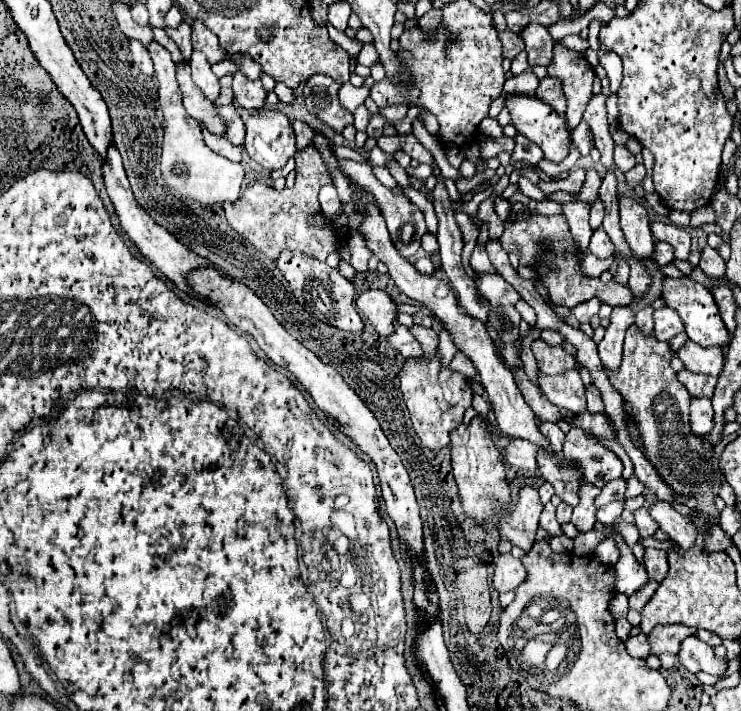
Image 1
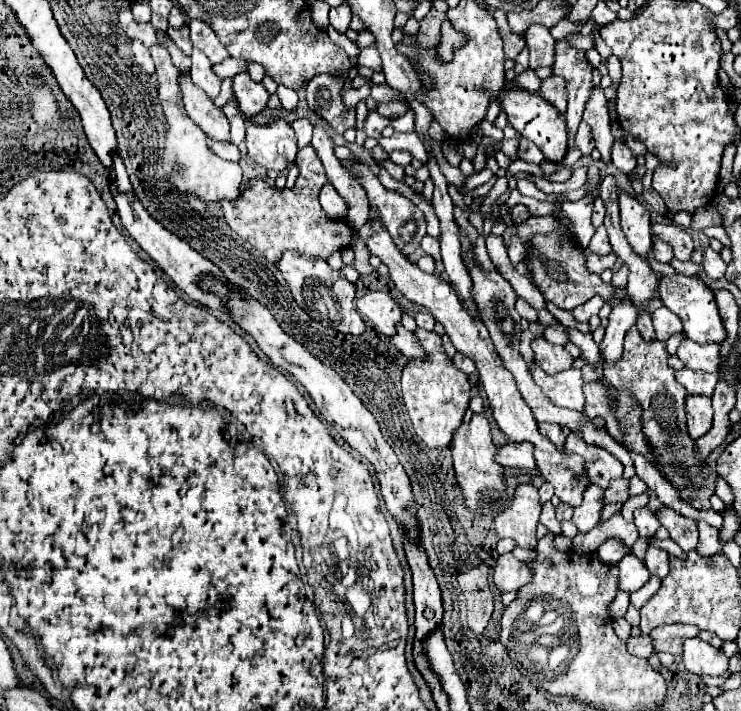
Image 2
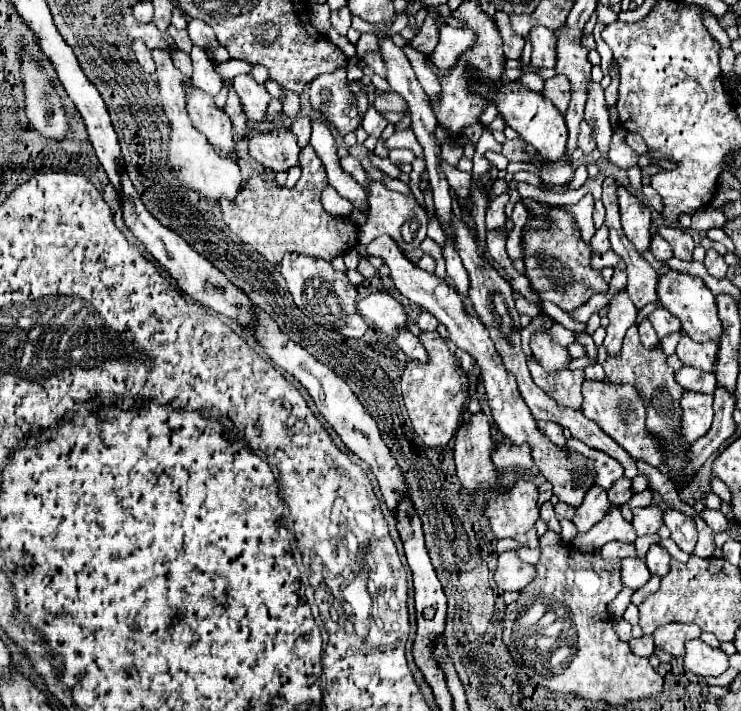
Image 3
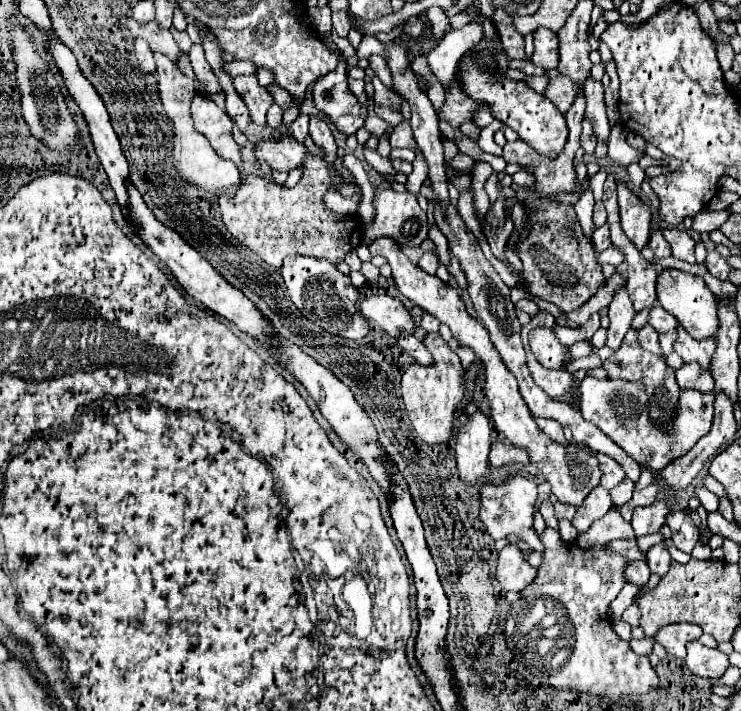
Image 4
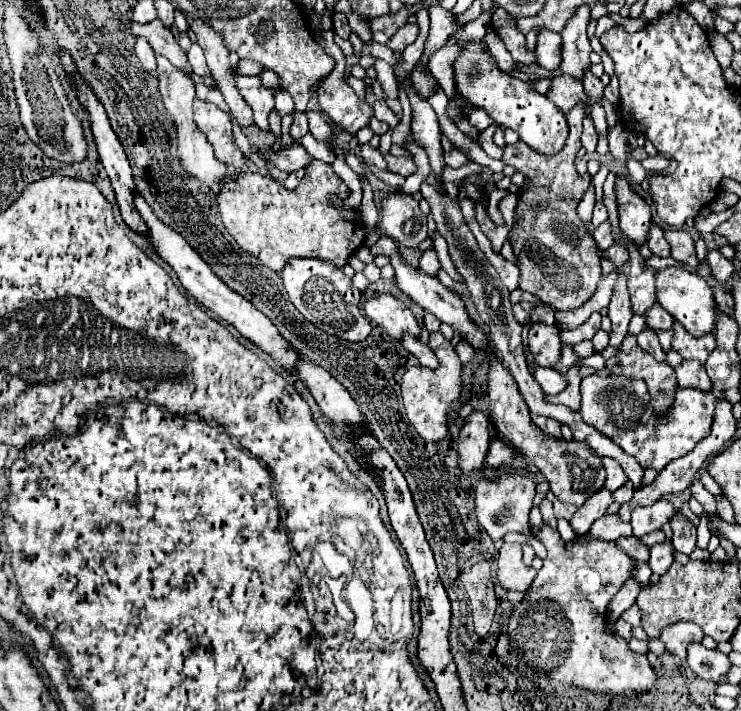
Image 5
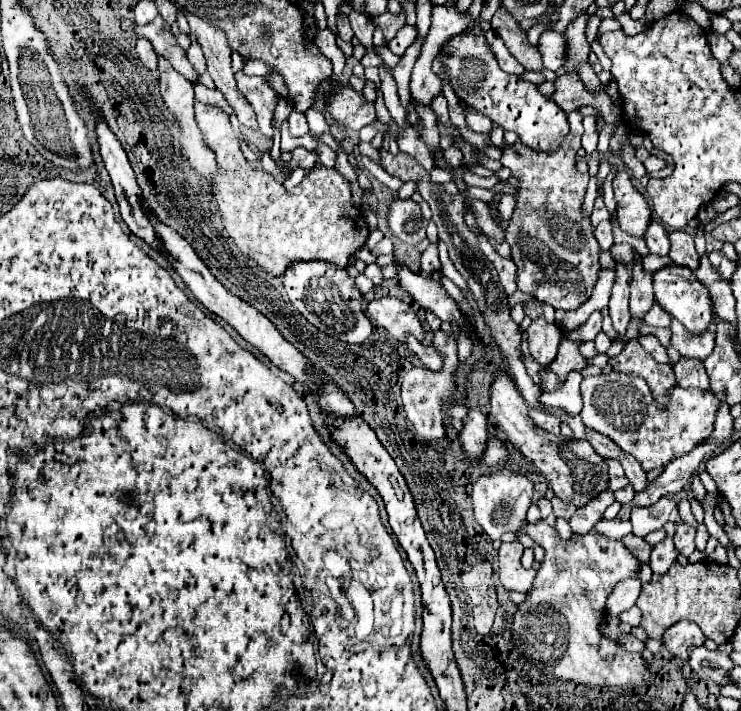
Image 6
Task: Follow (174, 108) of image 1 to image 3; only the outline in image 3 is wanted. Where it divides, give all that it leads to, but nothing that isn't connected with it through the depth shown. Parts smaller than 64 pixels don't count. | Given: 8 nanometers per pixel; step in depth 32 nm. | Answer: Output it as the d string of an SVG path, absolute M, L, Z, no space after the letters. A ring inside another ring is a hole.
M152 50L152 58L156 62L158 90L162 94L162 108L164 108L164 114L168 116L168 122L170 122L168 168L170 168L172 176L178 180L180 186L190 188L208 200L220 200L220 198L232 200L240 192L240 186L242 186L240 166L232 160L220 158L214 152L214 148L210 146L210 142L206 140L206 136L200 134L200 130L196 130L196 126L192 126L188 112L186 112L184 88L182 88L186 82L186 76L172 64L170 54L164 54L164 50Z

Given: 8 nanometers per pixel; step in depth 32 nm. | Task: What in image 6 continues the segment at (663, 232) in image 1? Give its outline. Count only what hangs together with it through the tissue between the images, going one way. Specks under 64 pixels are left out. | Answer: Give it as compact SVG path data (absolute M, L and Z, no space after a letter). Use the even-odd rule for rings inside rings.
M674 230L674 232L668 232L668 238L670 238L670 258L674 260L674 264L678 266L688 266L692 270L698 268L698 254L694 250L694 238L684 232L684 230Z

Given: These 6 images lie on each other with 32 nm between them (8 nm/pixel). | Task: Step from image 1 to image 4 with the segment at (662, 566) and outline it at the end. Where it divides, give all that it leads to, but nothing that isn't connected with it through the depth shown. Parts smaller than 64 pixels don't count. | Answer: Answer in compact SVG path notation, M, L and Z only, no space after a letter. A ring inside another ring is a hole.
M656 544L656 546L652 546L652 548L648 550L646 562L648 562L652 574L664 576L664 574L668 572L668 568L670 568L672 558L670 558L670 552L668 552L668 548L666 548L664 544Z

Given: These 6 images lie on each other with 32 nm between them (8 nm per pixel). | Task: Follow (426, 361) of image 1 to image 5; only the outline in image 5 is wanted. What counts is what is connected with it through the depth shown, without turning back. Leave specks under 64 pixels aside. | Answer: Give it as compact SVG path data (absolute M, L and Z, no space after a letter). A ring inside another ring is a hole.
M432 332L428 346L436 354L436 358L442 362L438 368L432 370L423 366L412 366L404 376L400 384L400 396L404 402L404 408L408 412L408 420L414 426L416 434L424 438L424 442L442 442L448 438L450 428L450 412L454 404L460 400L462 394L462 364L458 354L454 352L452 344L442 338L440 332Z

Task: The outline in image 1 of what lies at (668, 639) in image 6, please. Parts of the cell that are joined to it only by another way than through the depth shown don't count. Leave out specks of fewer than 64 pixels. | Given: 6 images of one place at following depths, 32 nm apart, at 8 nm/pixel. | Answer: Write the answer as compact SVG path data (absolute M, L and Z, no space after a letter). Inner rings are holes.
M670 624L670 626L656 626L650 634L648 634L648 644L650 644L650 652L654 656L660 656L664 652L670 654L678 654L680 650L680 642L686 636L692 636L696 632L696 628L688 628L682 624Z

